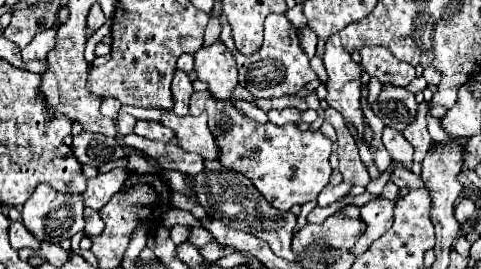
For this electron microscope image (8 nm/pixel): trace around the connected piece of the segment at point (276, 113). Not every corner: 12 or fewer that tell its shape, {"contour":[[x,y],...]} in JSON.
{"contour":[[273,109],[267,113],[271,123],[299,123],[301,111]]}

